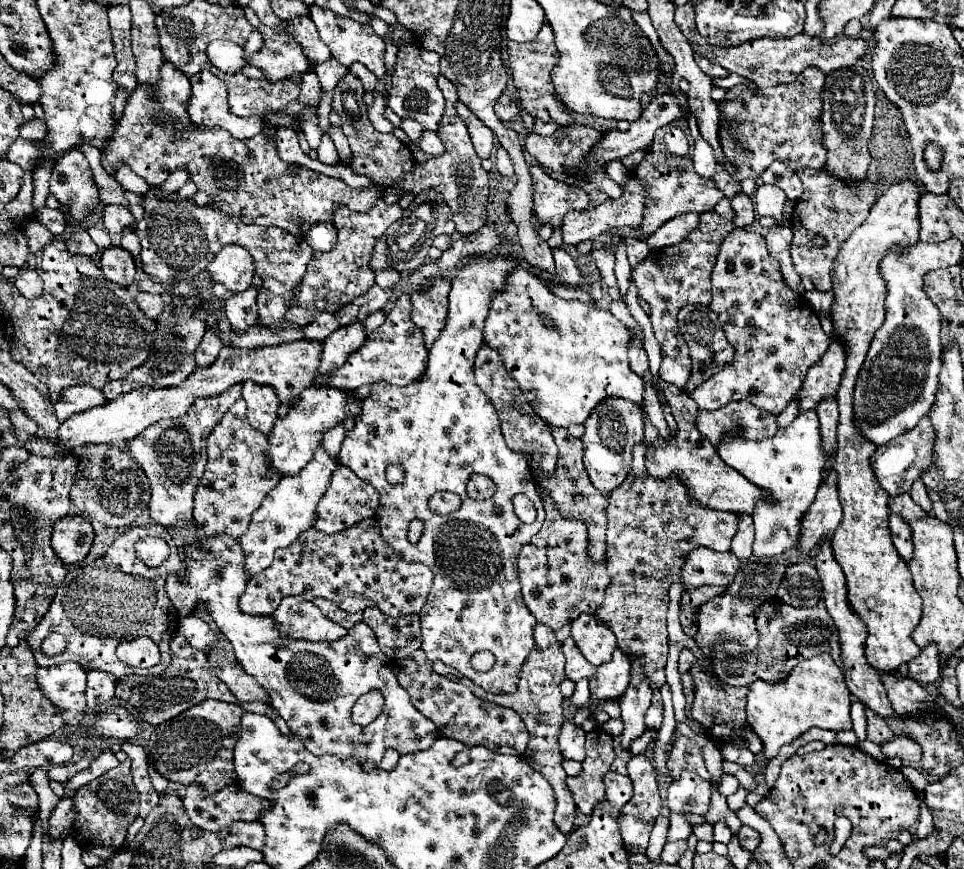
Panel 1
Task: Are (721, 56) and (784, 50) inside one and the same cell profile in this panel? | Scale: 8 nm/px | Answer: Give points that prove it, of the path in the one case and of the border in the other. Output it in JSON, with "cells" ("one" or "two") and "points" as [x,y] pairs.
{"cells":"one","points":[[753,58]]}

